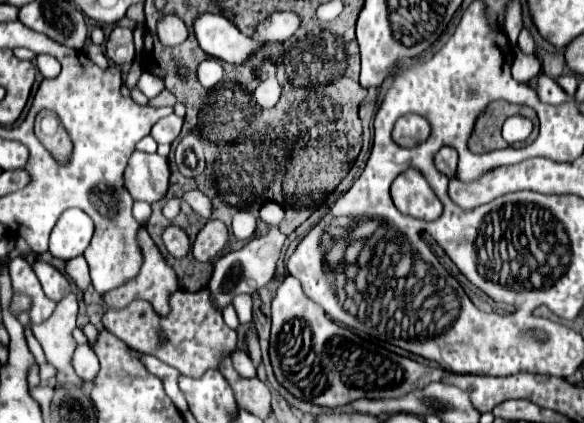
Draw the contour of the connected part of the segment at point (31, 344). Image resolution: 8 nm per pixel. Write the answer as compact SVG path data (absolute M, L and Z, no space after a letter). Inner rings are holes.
M25 328L24 333L25 333L25 338L27 341L28 348L29 348L30 352L33 354L33 356L36 360L36 363L38 365L46 363L47 360L46 360L45 355L44 355L44 351L43 351L40 343L36 340L36 338L34 338L30 329Z

